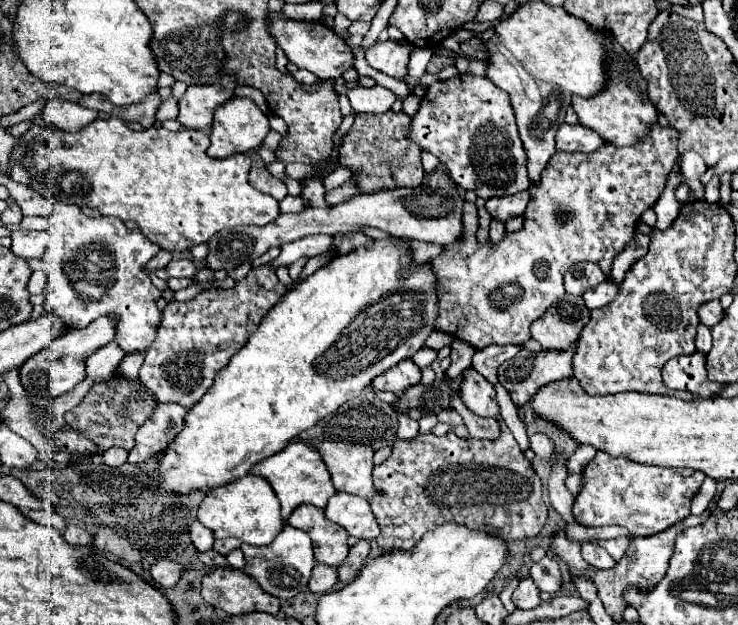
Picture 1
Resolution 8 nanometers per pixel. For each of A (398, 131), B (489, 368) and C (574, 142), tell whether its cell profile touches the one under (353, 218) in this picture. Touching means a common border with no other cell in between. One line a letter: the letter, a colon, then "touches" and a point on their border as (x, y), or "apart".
A: touches (398, 188)
B: apart
C: apart

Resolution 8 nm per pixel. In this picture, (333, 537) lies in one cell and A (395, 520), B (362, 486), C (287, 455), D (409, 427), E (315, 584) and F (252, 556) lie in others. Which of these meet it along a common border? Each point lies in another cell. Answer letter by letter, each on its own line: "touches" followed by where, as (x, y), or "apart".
A: apart
B: apart
C: touches (301, 504)
D: apart
E: touches (326, 564)
F: touches (306, 534)

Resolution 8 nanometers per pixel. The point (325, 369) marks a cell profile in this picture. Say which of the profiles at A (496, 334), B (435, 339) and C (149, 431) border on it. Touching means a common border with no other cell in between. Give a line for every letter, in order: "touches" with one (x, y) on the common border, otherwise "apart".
A: touches (437, 292)
B: touches (428, 336)
C: touches (176, 435)

